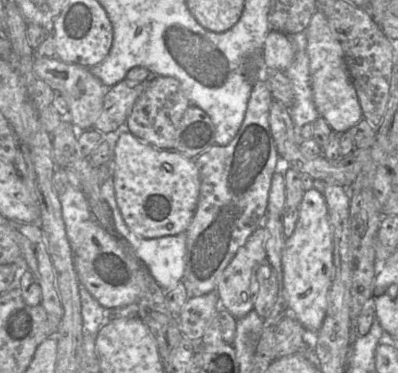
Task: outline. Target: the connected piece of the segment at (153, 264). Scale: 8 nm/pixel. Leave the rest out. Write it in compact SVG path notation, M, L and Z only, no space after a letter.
M112 176L107 178L107 180L101 185L100 191L112 211L116 230L131 244L136 255L144 263L157 283L165 291L167 289L173 289L178 282L182 280L184 275L186 232L180 232L176 235L166 235L157 238L144 238L138 236L128 228L121 215L116 202L114 178Z

